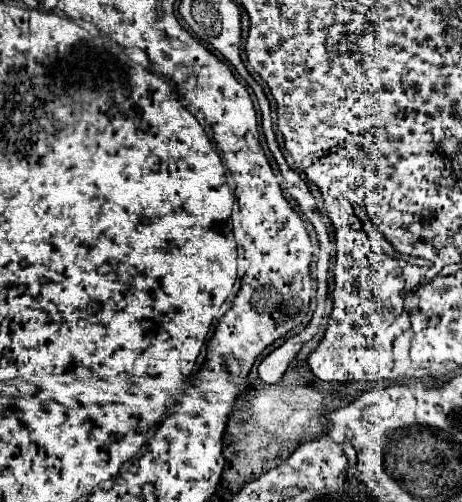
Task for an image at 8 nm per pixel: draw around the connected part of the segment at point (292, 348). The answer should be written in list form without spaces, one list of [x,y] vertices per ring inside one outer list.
[[[318,305],[318,309],[314,311],[314,317],[310,319],[310,323],[304,327],[304,331],[300,331],[298,335],[288,337],[278,349],[274,349],[272,353],[268,353],[260,365],[258,365],[258,375],[264,383],[278,383],[280,377],[284,375],[288,363],[294,359],[294,355],[300,351],[300,347],[310,341],[318,329],[320,329],[320,321],[324,317],[324,305]]]

